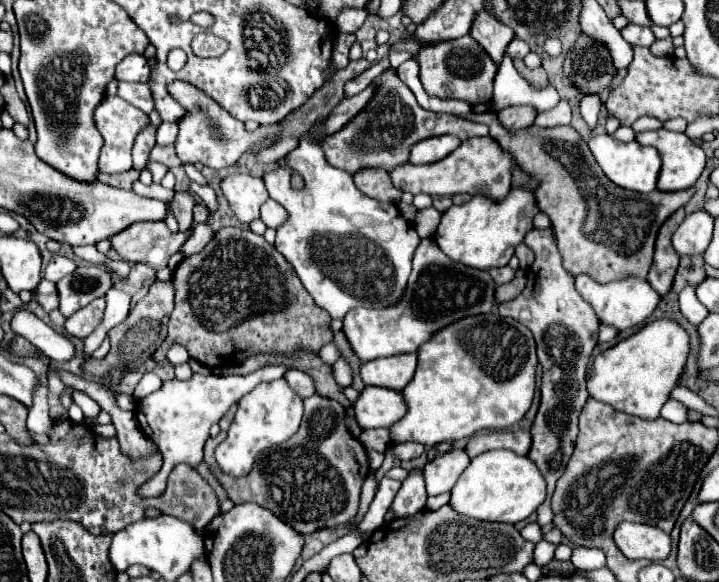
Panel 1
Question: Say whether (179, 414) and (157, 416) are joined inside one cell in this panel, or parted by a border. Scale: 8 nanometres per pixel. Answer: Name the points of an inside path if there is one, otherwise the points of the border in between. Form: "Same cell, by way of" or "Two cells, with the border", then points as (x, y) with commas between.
Same cell, by way of (161, 405)

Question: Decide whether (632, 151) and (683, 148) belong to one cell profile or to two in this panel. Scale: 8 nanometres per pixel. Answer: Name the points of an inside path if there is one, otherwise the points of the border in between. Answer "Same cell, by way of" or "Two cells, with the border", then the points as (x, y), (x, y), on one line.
Two cells, with the border (635, 139), (644, 146), (653, 146), (654, 148), (656, 148), (657, 153), (660, 153), (661, 170), (658, 178), (657, 189)

